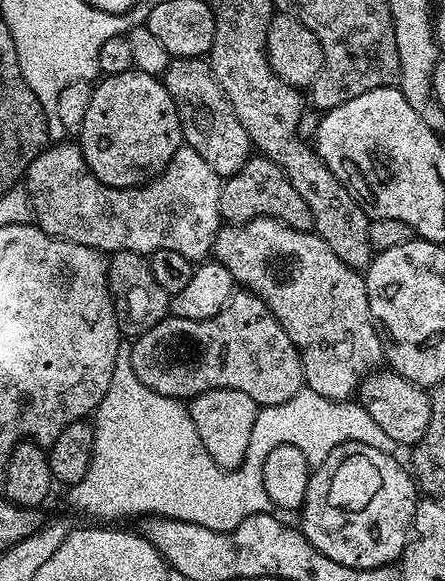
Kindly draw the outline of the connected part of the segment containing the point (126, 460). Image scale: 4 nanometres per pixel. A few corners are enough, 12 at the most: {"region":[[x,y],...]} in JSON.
{"region":[[120,353],[70,503],[231,531],[271,510],[268,453],[396,444],[358,401],[261,408],[219,469],[185,402]]}

